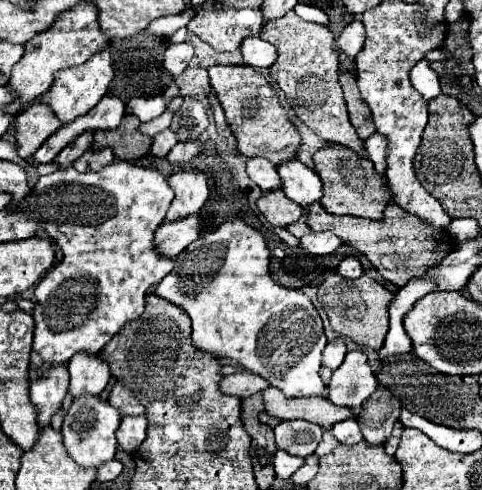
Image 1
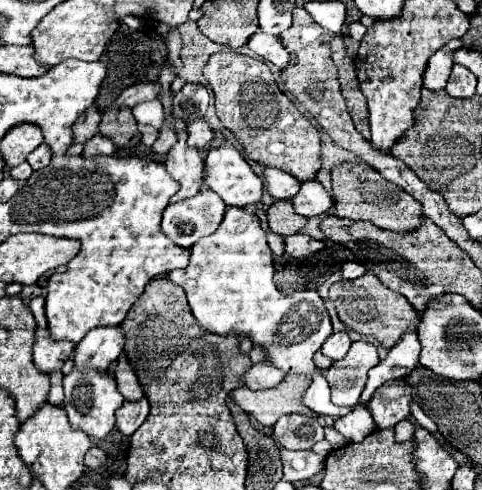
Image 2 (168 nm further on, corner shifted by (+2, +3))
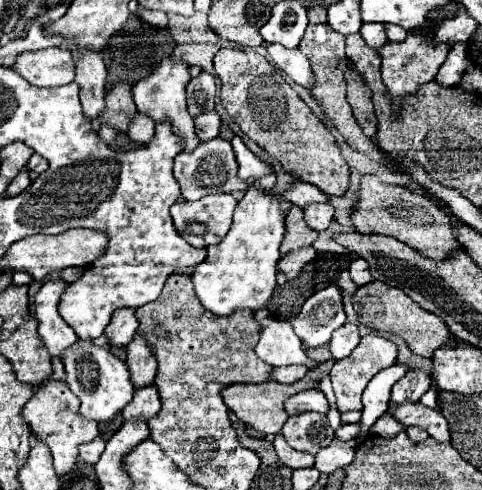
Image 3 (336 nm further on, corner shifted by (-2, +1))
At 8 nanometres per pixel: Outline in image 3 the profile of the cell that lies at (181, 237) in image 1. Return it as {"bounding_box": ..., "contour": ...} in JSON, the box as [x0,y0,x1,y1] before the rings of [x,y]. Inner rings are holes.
{"bounding_box":[170,192,238,248],"contour":[[[220,192],[220,194],[208,194],[196,202],[176,202],[176,204],[172,204],[170,214],[172,214],[178,234],[188,244],[192,244],[194,248],[206,248],[210,244],[218,244],[226,236],[226,232],[230,230],[230,224],[232,224],[232,212],[234,212],[236,204],[238,204],[238,200],[234,198],[234,194]]]}

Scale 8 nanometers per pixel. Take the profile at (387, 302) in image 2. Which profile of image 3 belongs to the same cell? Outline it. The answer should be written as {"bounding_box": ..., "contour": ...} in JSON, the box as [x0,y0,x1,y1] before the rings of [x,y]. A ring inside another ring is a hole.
{"bounding_box":[352,282,452,358],"contour":[[[370,282],[370,284],[360,286],[352,294],[352,304],[354,304],[354,310],[358,314],[360,324],[364,324],[372,330],[378,330],[378,332],[390,332],[390,334],[400,336],[414,354],[424,356],[424,358],[430,358],[432,350],[444,346],[444,342],[452,336],[448,332],[448,328],[444,326],[440,316],[434,316],[432,312],[422,310],[400,288],[392,288],[392,286],[386,286],[382,282]]]}

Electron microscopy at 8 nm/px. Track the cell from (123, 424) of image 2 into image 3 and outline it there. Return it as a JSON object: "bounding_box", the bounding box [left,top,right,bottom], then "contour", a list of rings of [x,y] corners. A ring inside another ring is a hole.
{"bounding_box":[122,386,160,420],"contour":[[[154,386],[136,390],[132,402],[122,410],[124,420],[150,420],[160,410],[160,398]]]}

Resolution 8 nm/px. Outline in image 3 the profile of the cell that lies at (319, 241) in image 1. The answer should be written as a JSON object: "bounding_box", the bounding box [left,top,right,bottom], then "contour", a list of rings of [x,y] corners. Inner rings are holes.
{"bounding_box":[278,246,316,280],"contour":[[[304,246],[304,248],[298,248],[298,250],[292,250],[288,254],[284,254],[278,262],[278,270],[286,274],[288,280],[296,278],[298,272],[316,256],[316,250],[312,246]]]}

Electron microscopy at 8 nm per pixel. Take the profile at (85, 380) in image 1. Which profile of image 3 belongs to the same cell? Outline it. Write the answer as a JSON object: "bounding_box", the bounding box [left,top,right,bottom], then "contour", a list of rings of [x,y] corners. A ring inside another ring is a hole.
{"bounding_box":[104,308,138,348],"contour":[[[120,308],[116,314],[112,314],[110,324],[104,330],[104,336],[108,336],[108,348],[124,348],[132,342],[134,334],[138,330],[138,320],[134,316],[132,308]]]}

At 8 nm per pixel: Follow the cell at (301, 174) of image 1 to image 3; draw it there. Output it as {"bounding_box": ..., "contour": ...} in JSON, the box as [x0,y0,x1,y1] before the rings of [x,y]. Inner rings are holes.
{"bounding_box":[304,202,334,230],"contour":[[[316,202],[304,208],[304,220],[312,230],[326,230],[330,226],[334,214],[334,206],[330,202]]]}

